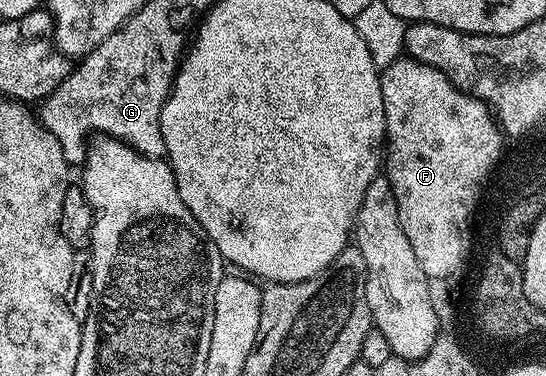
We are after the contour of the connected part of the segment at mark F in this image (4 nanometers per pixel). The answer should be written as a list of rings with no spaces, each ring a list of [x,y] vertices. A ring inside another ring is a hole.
[[[393,58],[381,73],[380,87],[388,129],[382,170],[394,188],[402,232],[406,232],[406,240],[410,240],[410,248],[414,248],[414,256],[418,256],[418,264],[424,270],[435,275],[448,274],[463,258],[464,219],[471,209],[476,185],[481,175],[491,172],[493,158],[505,153],[505,135],[484,101],[458,89],[438,68],[430,68],[413,58]]]

